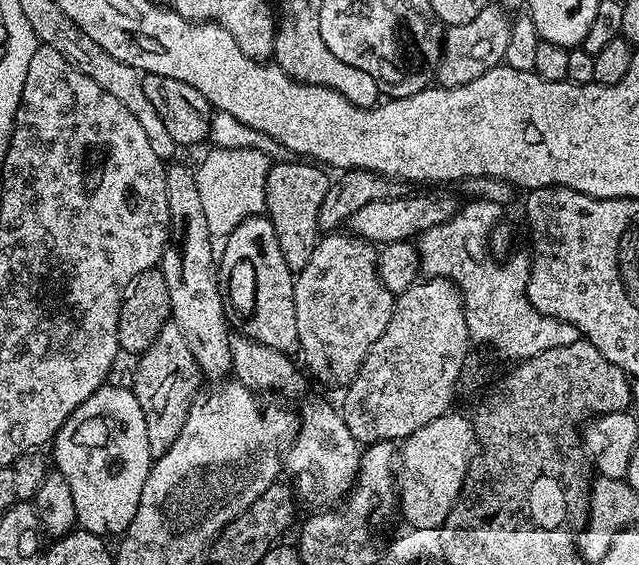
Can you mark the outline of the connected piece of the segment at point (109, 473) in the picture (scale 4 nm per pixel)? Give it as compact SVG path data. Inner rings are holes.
M104 384L99 387L89 400L85 400L65 420L62 428L55 433L54 469L69 484L69 492L73 492L73 508L78 525L91 534L108 536L122 535L127 525L137 512L137 504L141 500L141 488L145 488L147 473L153 461L149 452L149 440L145 436L145 414L141 412L141 404L137 400L134 389L123 386Z

